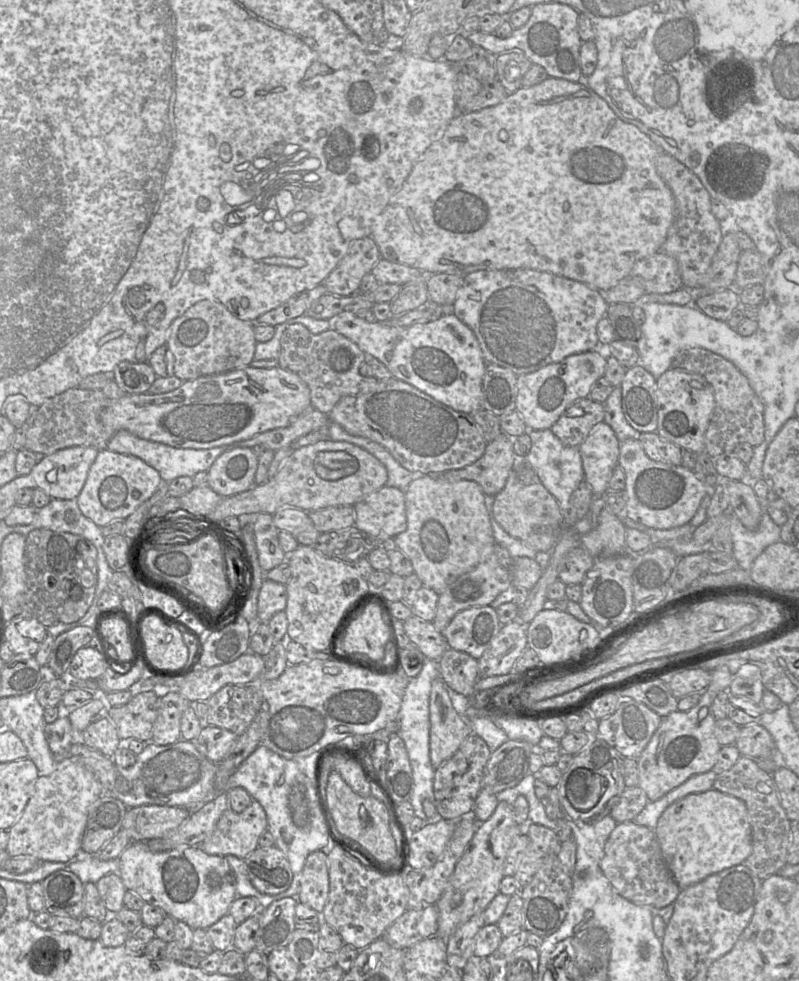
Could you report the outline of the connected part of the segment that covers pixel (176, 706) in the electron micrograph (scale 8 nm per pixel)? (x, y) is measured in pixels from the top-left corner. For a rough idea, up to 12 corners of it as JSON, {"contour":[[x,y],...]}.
{"contour":[[178,691],[161,697],[150,742],[187,741],[180,721],[191,702]]}

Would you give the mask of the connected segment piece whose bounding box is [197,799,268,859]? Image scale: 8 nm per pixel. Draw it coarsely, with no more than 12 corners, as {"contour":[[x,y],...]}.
{"contour":[[253,799],[240,813],[227,809],[197,847],[244,859],[267,829]]}

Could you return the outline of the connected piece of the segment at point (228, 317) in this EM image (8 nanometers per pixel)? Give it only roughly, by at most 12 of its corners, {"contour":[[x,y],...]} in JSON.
{"contour":[[218,300],[170,326],[174,375],[188,381],[251,367],[255,322]]}

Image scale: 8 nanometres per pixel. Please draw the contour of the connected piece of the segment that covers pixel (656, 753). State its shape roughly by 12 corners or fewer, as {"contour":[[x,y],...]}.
{"contour":[[712,671],[688,712],[662,717],[637,759],[650,802],[712,770],[712,703],[733,675]]}

